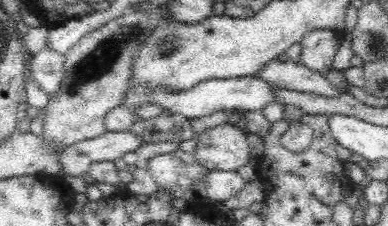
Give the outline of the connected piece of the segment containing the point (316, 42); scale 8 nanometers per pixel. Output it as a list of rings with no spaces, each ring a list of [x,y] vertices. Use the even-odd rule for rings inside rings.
[[[317,29],[306,34],[302,39],[301,64],[322,75],[332,69],[334,57],[339,49],[338,35],[332,30]]]

